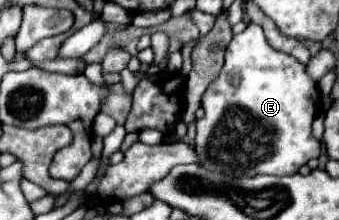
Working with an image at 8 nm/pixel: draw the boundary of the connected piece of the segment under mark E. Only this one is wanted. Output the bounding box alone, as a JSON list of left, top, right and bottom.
[196,25,320,175]

